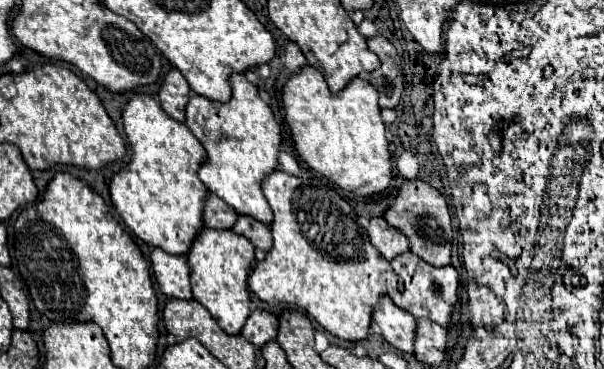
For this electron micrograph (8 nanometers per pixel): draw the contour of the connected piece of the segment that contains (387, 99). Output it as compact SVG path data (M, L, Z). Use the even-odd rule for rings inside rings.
M382 35L368 37L366 43L368 43L370 51L374 51L382 61L382 67L368 73L366 79L372 83L372 87L378 89L380 107L394 109L404 91L404 75L400 69L400 57L398 57L394 45Z

